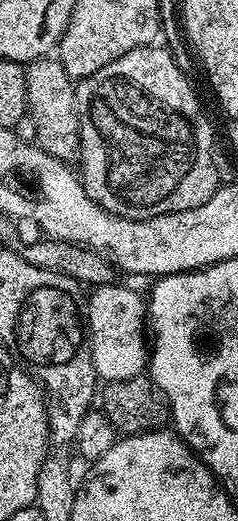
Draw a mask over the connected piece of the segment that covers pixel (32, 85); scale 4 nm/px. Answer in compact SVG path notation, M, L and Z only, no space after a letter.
M54 56L39 57L26 66L27 112L36 128L34 144L58 161L74 162L79 155L79 106L75 104L76 82Z

